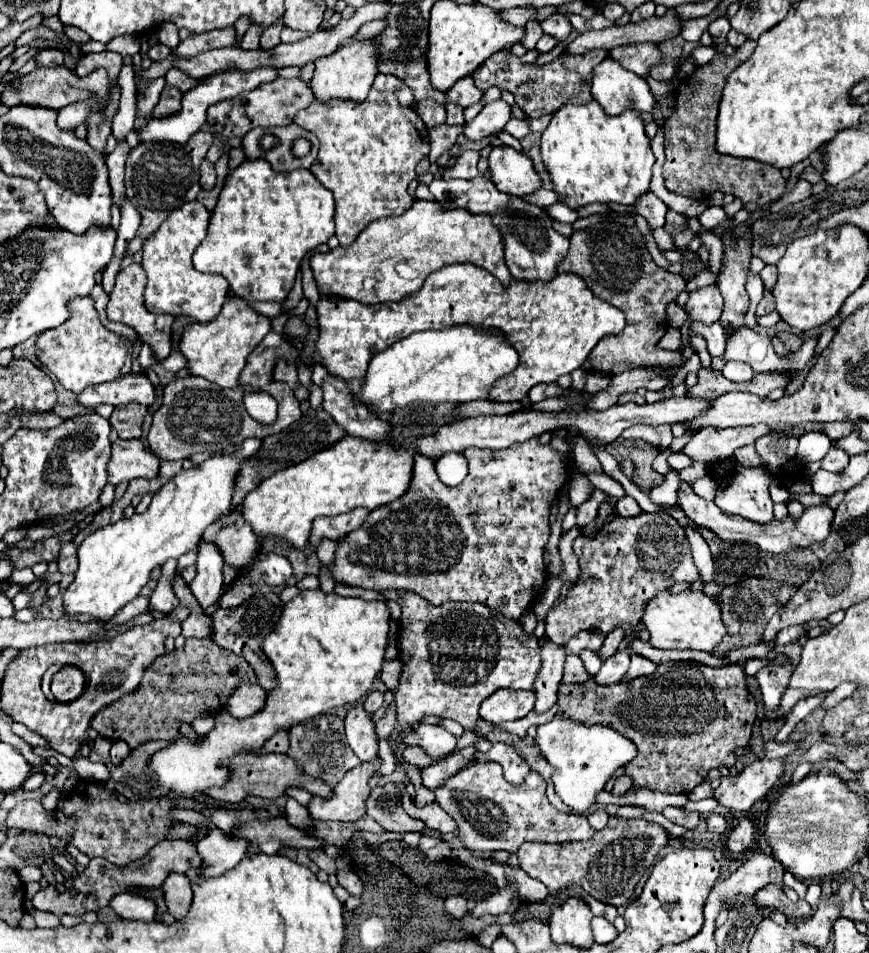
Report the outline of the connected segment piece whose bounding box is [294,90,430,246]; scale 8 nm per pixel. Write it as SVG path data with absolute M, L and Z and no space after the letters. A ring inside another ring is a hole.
M370 90L366 100L360 104L352 104L352 100L328 100L328 104L320 104L314 100L308 108L296 114L294 122L314 132L320 140L320 152L310 166L310 172L334 194L336 238L340 240L340 246L350 246L370 222L384 216L400 216L414 204L414 198L406 188L416 176L416 164L430 152L428 128L412 108L400 106L392 92Z

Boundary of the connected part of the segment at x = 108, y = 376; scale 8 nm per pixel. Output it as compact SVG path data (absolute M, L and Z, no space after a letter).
M82 296L70 300L70 318L62 326L56 326L38 336L36 358L58 378L66 390L78 394L88 386L96 386L128 374L132 368L132 342L106 330L100 324L94 300L90 296Z

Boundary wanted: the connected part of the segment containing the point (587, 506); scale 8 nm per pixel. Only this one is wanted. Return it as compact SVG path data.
M594 490L594 494L582 504L578 506L578 512L576 512L576 524L580 528L588 526L592 520L596 520L596 514L598 514L598 506L600 506L600 500L604 498L604 492L602 490Z

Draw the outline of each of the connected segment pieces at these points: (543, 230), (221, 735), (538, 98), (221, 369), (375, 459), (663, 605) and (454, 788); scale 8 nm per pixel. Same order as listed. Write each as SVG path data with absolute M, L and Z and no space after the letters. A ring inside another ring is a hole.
M478 176L472 180L434 178L430 184L430 192L442 208L464 208L472 214L486 214L492 218L502 236L506 266L514 278L550 280L556 276L556 266L566 256L570 244L568 238L560 236L552 228L552 220L550 216L546 216L544 208L526 202L526 198L522 196L508 196L506 192L500 192L496 184L492 184L492 180L488 180L486 176Z
M322 590L300 592L294 600L290 600L284 606L274 632L270 632L262 642L262 650L268 662L276 670L276 688L268 692L264 708L250 718L234 718L222 710L216 714L216 726L204 736L196 740L188 736L174 738L170 746L158 750L148 760L148 768L156 774L158 784L170 790L170 794L174 796L198 798L206 794L210 788L222 788L230 782L232 772L226 766L222 766L224 760L260 750L266 744L266 740L270 740L276 732L280 730L288 732L294 724L300 724L308 718L362 702L372 690L372 682L378 676L384 660L384 650L388 644L388 618L390 618L390 612L384 602L364 602L362 598L342 598L338 594L324 594Z
M498 52L490 56L472 76L480 90L488 90L490 86L500 86L504 90L510 90L516 96L516 104L528 116L544 116L544 114L554 114L556 108L560 108L566 102L586 104L592 98L590 96L592 68L600 64L600 60L602 58L598 54L588 52L582 56L570 56L566 60L554 60L546 66L532 66L532 64L522 64L510 52Z
M230 294L218 318L208 324L190 324L184 328L180 352L188 358L190 374L204 376L222 388L236 388L240 386L240 372L244 370L248 354L268 332L272 332L272 318L256 312L248 300Z
M346 436L310 460L284 468L266 478L246 496L242 504L244 520L252 526L258 544L264 538L276 538L284 540L296 550L302 550L308 544L314 518L336 516L354 508L366 508L372 512L378 506L400 498L410 484L414 454L416 450L404 446L400 448L398 444L372 444L370 440Z
M664 590L656 594L642 614L642 624L650 632L650 644L654 648L672 648L672 650L704 650L712 652L714 646L724 638L726 626L720 618L720 606L714 598L706 596L702 590Z
M472 762L464 770L456 772L448 778L444 788L436 788L436 802L456 820L458 836L462 844L476 852L498 852L508 850L516 852L524 842L574 842L574 840L588 840L596 834L596 830L588 824L586 816L580 814L562 814L558 812L546 798L546 782L538 772L528 772L524 784L508 784L504 780L502 768L496 762Z

